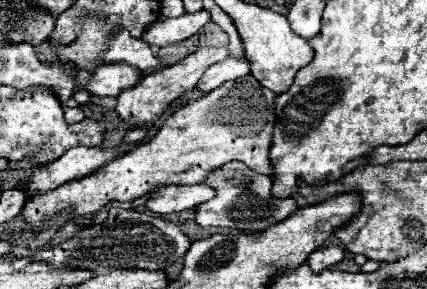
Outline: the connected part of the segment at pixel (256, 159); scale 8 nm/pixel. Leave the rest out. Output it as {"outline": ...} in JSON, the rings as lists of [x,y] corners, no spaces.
{"outline":[[[252,75],[228,81],[228,83],[220,85],[218,89],[206,93],[204,97],[196,99],[194,103],[190,103],[190,105],[178,109],[176,113],[172,113],[164,121],[164,125],[160,127],[160,131],[156,133],[156,137],[152,141],[132,149],[130,153],[126,153],[120,159],[110,161],[108,165],[104,165],[96,173],[90,173],[88,177],[68,181],[68,183],[48,191],[48,193],[28,197],[28,201],[26,201],[24,209],[22,209],[24,219],[30,223],[32,229],[40,229],[50,217],[56,215],[56,211],[64,211],[64,209],[72,207],[74,215],[80,217],[80,225],[88,225],[92,215],[98,213],[108,201],[134,201],[140,195],[148,193],[150,189],[158,187],[158,185],[204,183],[204,179],[212,171],[220,169],[224,163],[228,163],[232,159],[238,159],[238,161],[246,163],[256,173],[264,173],[268,177],[274,177],[272,163],[270,163],[270,145],[272,145],[272,133],[274,133],[276,124],[275,99],[276,95],[270,89],[264,89]]]}

